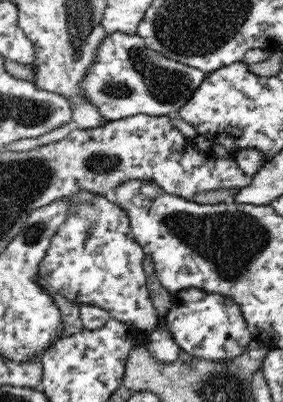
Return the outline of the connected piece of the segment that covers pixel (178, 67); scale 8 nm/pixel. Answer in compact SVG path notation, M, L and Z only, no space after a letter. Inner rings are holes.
M115 32L103 38L97 58L87 68L80 86L87 99L97 106L101 116L108 121L116 121L135 114L177 114L191 100L205 74L201 69L171 60L156 50L151 51L137 33Z

